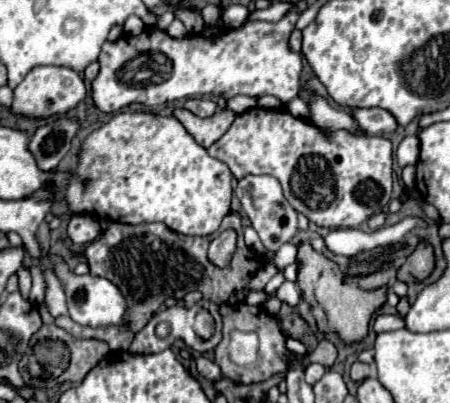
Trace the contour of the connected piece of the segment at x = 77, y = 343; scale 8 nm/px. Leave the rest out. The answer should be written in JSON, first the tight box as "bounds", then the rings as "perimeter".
{"bounds":[53,325,109,383],"perimeter":[[[53,325],[53,339],[61,339],[71,349],[71,361],[67,369],[59,375],[59,383],[63,381],[81,381],[107,353],[109,347],[103,341],[89,341],[89,339],[75,339],[63,329]]]}

